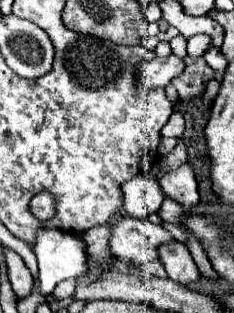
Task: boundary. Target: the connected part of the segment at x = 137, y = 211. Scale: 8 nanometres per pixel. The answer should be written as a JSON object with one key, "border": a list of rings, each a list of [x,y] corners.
{"border":[[[139,173],[133,179],[125,181],[121,185],[123,191],[123,207],[125,213],[131,217],[149,217],[151,213],[157,213],[165,195],[159,187],[159,181],[153,173]]]}

